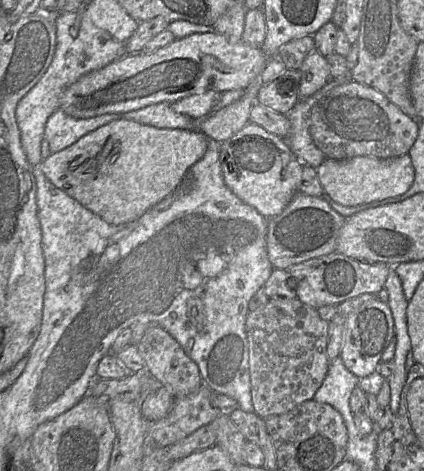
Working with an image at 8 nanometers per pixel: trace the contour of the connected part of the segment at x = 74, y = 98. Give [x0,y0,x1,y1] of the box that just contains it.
[59,32,268,119]

